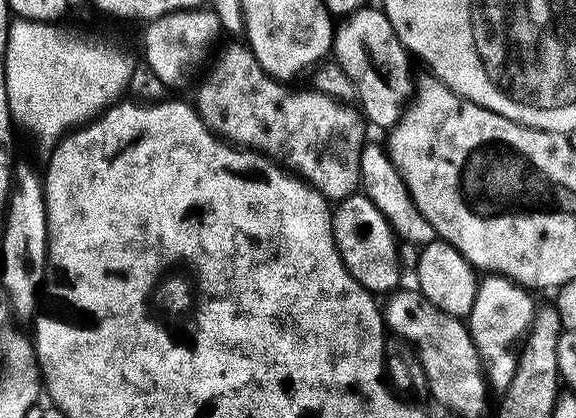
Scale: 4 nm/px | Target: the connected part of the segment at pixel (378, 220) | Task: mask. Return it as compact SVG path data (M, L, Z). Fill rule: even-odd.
M355 194L341 201L333 209L334 217L334 241L338 247L340 258L344 266L352 274L360 286L364 286L369 292L375 294L390 294L399 287L398 262L399 241L396 239L390 223L372 206L372 202L364 194ZM398 284L398 285L397 285Z

